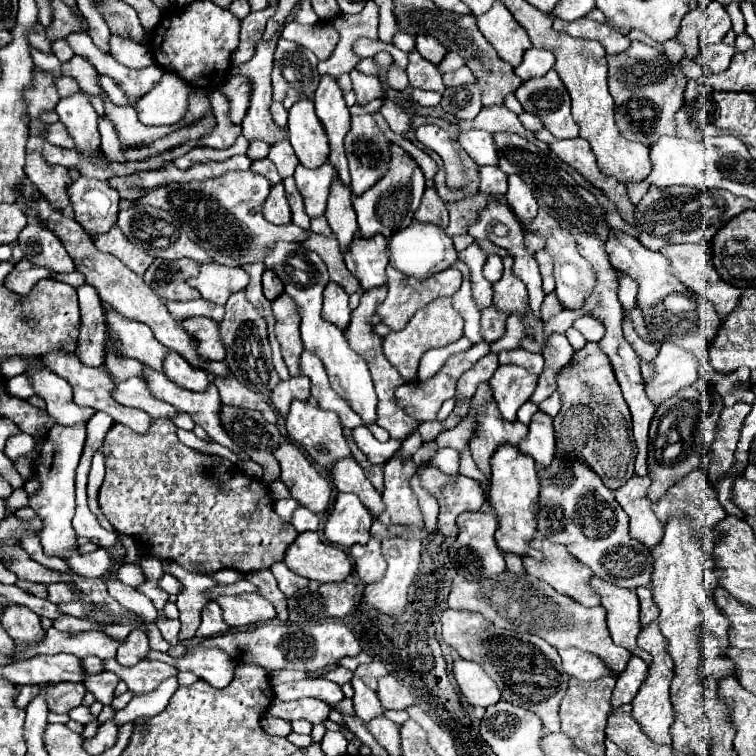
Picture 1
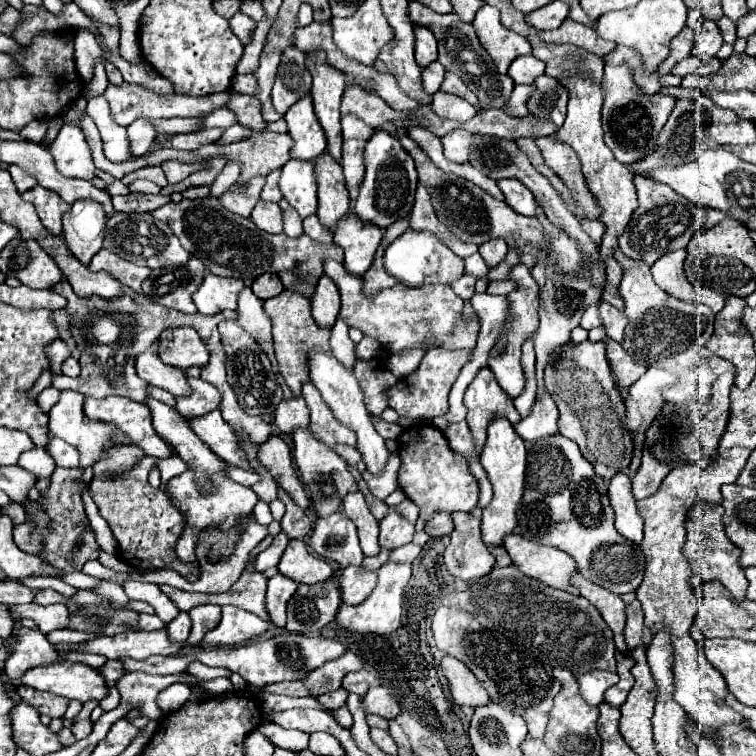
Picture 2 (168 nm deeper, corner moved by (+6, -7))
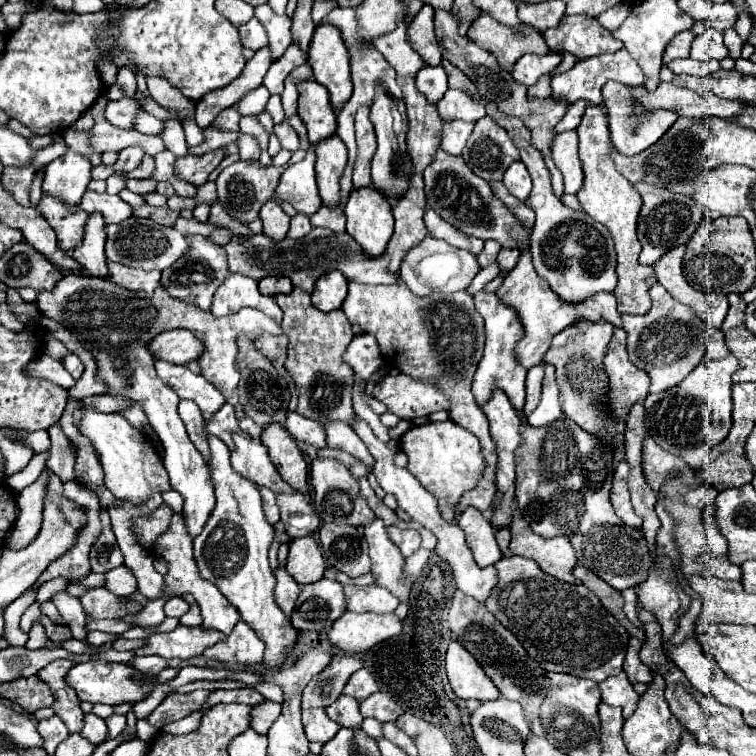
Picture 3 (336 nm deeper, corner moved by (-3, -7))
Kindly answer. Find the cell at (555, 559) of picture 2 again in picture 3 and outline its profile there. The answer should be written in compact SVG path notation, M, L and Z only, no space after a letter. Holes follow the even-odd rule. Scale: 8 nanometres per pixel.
M515 519L509 529L511 529L509 549L513 551L513 555L533 559L545 573L559 581L575 583L573 569L577 565L577 555L569 539L565 537L543 539L529 529L525 519Z

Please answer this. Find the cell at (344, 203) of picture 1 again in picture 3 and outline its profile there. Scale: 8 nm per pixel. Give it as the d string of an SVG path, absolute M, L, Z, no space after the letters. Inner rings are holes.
M333 135L331 139L317 143L315 153L317 153L315 173L323 205L339 207L341 205L339 181L347 165L347 147L341 143L341 139L337 139L337 135Z

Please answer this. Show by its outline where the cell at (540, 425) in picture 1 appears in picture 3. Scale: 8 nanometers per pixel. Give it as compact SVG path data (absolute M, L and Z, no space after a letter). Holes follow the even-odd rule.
M545 365L545 377L543 377L543 395L541 403L533 411L533 415L525 415L527 423L531 427L545 427L557 419L561 419L561 401L559 401L559 389L555 383L555 369L553 365Z

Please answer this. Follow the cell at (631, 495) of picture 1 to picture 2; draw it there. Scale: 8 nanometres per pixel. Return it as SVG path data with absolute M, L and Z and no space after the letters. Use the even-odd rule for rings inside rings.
M626 473L614 475L608 487L610 505L614 509L616 531L626 539L640 543L642 541L642 517L636 509L636 499L632 495L632 481Z

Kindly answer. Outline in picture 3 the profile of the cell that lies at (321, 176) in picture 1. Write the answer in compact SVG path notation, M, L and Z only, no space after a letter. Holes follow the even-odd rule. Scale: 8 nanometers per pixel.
M307 151L305 159L289 165L279 179L277 195L289 201L299 213L313 215L321 207L321 199L315 183L315 151Z

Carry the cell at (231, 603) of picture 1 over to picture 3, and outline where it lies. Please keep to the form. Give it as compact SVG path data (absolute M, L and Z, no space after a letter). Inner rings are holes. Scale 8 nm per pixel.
M239 621L225 641L207 647L203 655L227 665L251 665L263 661L263 651L265 643L261 637L245 621Z

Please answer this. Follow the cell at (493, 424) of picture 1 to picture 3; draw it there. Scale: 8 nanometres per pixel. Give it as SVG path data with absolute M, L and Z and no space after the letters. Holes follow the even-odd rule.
M479 291L473 295L475 299L475 307L481 313L481 317L485 319L485 355L477 367L475 379L473 379L473 395L479 407L483 407L495 393L495 389L503 391L511 405L517 411L523 411L525 405L525 375L527 371L521 371L521 367L517 367L513 363L513 343L517 343L517 339L521 339L521 323L517 323L517 315L513 315L511 307L505 307L495 293L485 293Z

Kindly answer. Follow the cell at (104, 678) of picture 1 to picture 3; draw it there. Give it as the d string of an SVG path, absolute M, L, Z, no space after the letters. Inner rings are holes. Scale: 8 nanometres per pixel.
M85 713L83 717L83 729L81 729L81 735L85 739L89 739L93 745L99 745L103 743L105 735L107 735L107 725L101 717L97 717L95 713Z

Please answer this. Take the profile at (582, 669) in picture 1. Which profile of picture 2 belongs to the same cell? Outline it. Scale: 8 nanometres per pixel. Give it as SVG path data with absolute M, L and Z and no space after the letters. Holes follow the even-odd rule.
M590 671L584 675L576 675L580 683L580 695L588 705L600 705L604 701L604 693L608 687L616 685L618 675L610 671Z

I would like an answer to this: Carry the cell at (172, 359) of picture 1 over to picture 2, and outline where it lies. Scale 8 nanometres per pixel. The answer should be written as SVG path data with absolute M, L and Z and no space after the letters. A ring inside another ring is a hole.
M188 377L188 383L192 387L192 395L176 397L176 409L182 417L194 419L220 407L220 391L216 391L216 387L194 377Z

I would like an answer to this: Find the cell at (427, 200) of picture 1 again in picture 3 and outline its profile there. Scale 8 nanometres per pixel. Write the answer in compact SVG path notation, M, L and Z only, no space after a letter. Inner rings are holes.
M427 209L427 211L425 211L423 221L425 221L427 231L429 231L433 237L443 239L443 241L447 241L447 243L453 245L453 247L467 249L467 251L471 251L473 255L479 255L479 253L481 253L481 249L483 249L483 241L481 241L481 239L469 237L469 235L457 231L457 229L451 227L445 219L441 219L433 209Z

